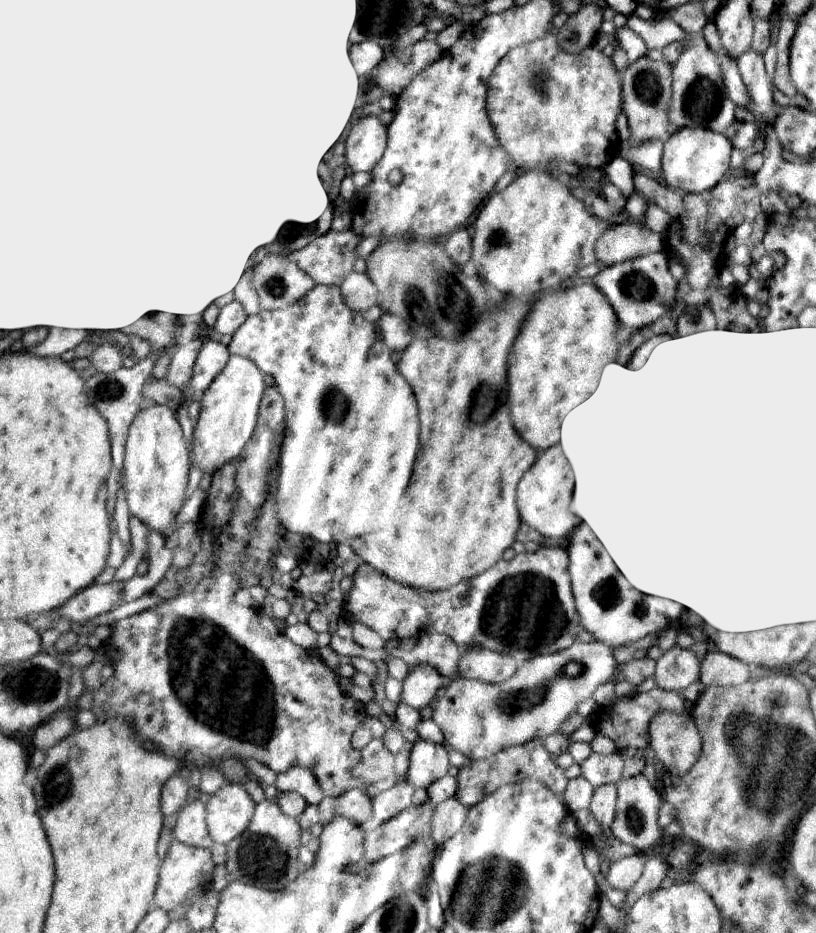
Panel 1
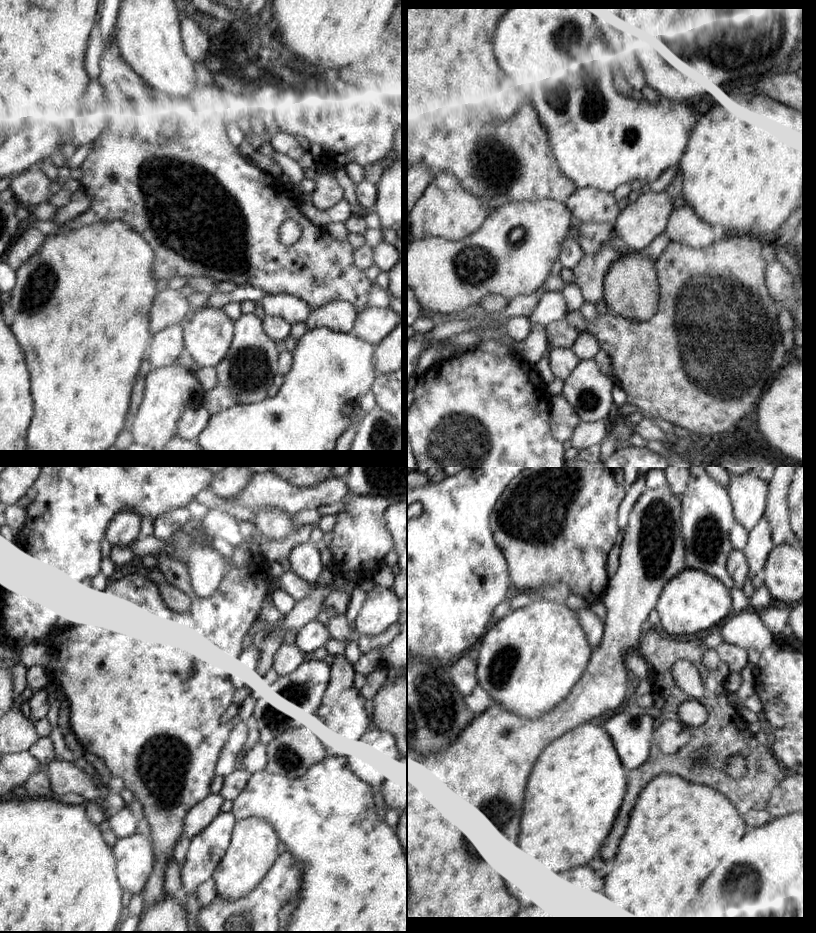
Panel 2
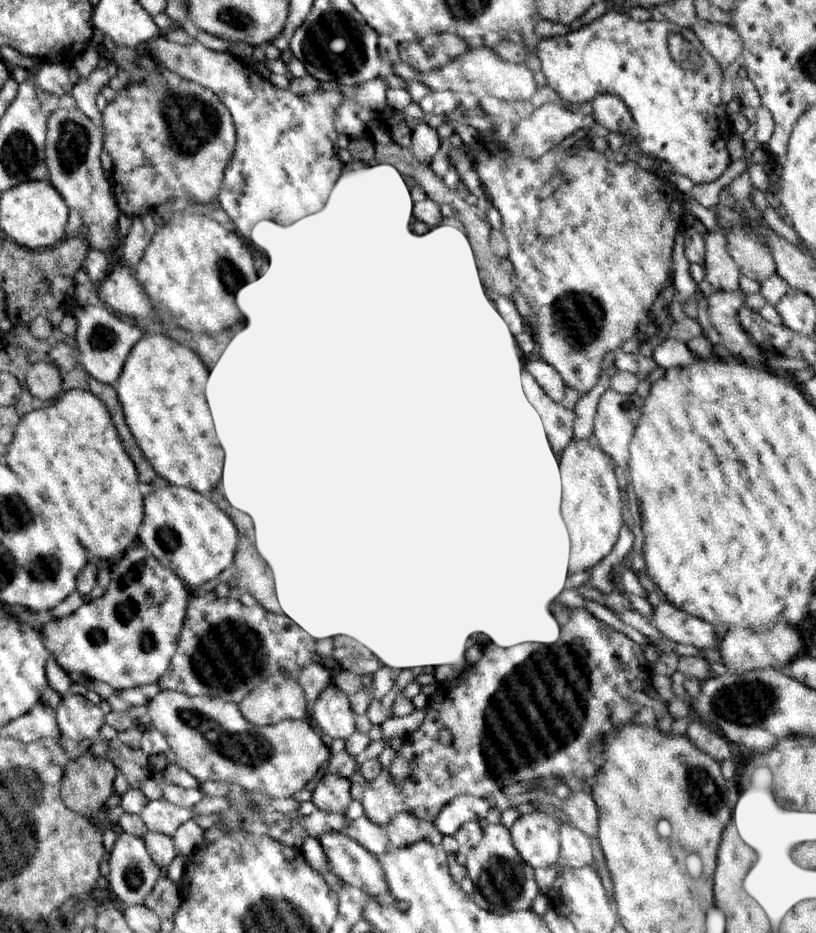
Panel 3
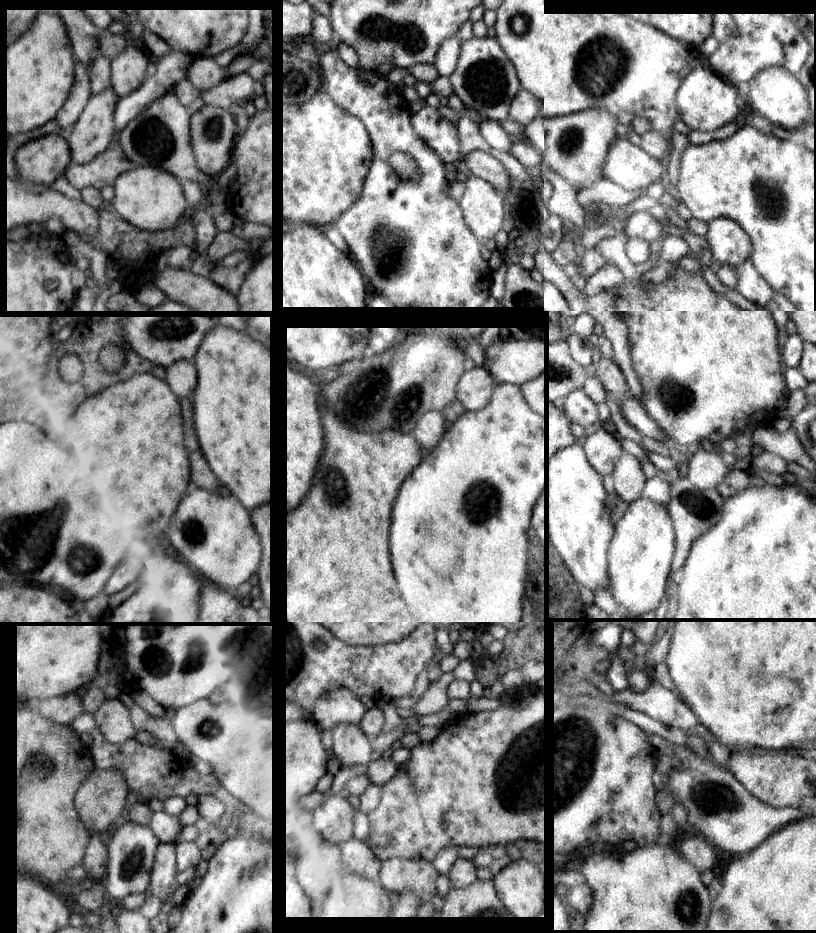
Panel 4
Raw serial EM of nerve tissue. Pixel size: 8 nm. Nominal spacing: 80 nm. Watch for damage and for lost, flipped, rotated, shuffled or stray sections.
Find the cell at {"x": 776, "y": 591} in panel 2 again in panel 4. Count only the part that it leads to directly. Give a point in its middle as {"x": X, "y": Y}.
{"x": 42, "y": 160}

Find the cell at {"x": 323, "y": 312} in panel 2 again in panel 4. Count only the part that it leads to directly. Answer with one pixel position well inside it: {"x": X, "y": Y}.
{"x": 419, "y": 878}

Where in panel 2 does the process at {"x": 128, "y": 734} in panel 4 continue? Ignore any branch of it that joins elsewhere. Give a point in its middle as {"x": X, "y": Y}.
{"x": 639, "y": 224}

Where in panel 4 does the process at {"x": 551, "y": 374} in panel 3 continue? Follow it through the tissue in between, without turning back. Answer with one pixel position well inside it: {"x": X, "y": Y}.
{"x": 629, "y": 479}

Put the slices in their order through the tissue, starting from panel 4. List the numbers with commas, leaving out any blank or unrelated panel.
4, 1, 3, 2

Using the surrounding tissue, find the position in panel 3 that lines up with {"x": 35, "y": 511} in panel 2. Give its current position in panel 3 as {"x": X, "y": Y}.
{"x": 701, "y": 79}

